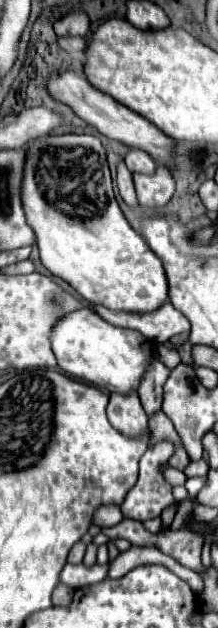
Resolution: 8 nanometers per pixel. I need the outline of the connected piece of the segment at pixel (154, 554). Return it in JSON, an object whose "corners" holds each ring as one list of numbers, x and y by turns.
{"corners":[[132,546,126,552,120,552,118,558,114,558,110,562,110,570,108,570,108,578,122,578,126,572,130,572,136,566,142,564,162,564,166,566,168,556,162,554,158,548,140,548,140,546]]}

